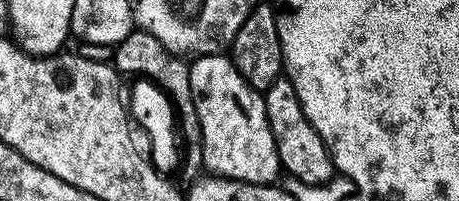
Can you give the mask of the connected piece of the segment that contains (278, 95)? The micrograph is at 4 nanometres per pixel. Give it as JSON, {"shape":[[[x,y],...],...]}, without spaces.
{"shape":[[[284,77],[277,79],[271,89],[263,93],[267,125],[271,129],[271,137],[275,141],[275,149],[279,153],[282,172],[288,178],[298,179],[307,185],[323,185],[330,183],[335,177],[333,158],[329,156],[327,145],[319,133],[315,133],[315,125],[307,121],[307,113],[303,113],[303,105],[299,105],[299,97],[295,93],[295,85]]]}

